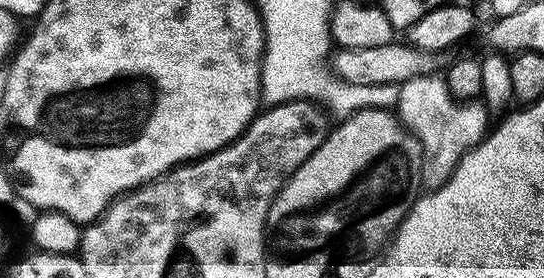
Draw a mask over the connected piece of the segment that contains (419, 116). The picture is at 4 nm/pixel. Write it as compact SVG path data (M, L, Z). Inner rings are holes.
M436 73L420 75L417 79L400 84L400 88L396 114L421 142L421 148L425 150L423 180L429 186L426 188L436 189L453 176L468 151L481 146L491 130L489 110L481 101L460 102L454 99L446 80Z

